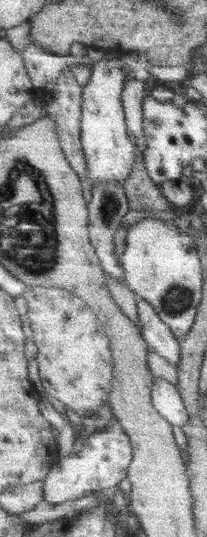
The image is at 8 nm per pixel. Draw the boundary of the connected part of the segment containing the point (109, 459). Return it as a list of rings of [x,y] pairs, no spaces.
[[[118,419],[100,432],[83,438],[83,450],[72,456],[64,456],[57,460],[53,472],[45,481],[45,500],[52,504],[62,504],[68,500],[78,500],[88,496],[90,492],[108,490],[118,486],[122,480],[129,479],[134,462],[134,447],[130,434]]]

